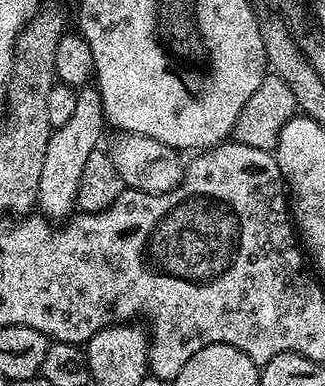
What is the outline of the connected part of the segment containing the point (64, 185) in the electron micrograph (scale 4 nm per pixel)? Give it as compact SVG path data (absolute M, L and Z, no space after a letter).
M84 86L75 93L77 106L65 126L54 129L45 146L45 162L41 166L41 182L37 182L39 198L37 208L52 222L63 222L76 211L81 186L81 170L85 170L85 161L100 147L99 138L105 129L103 103L99 89Z

